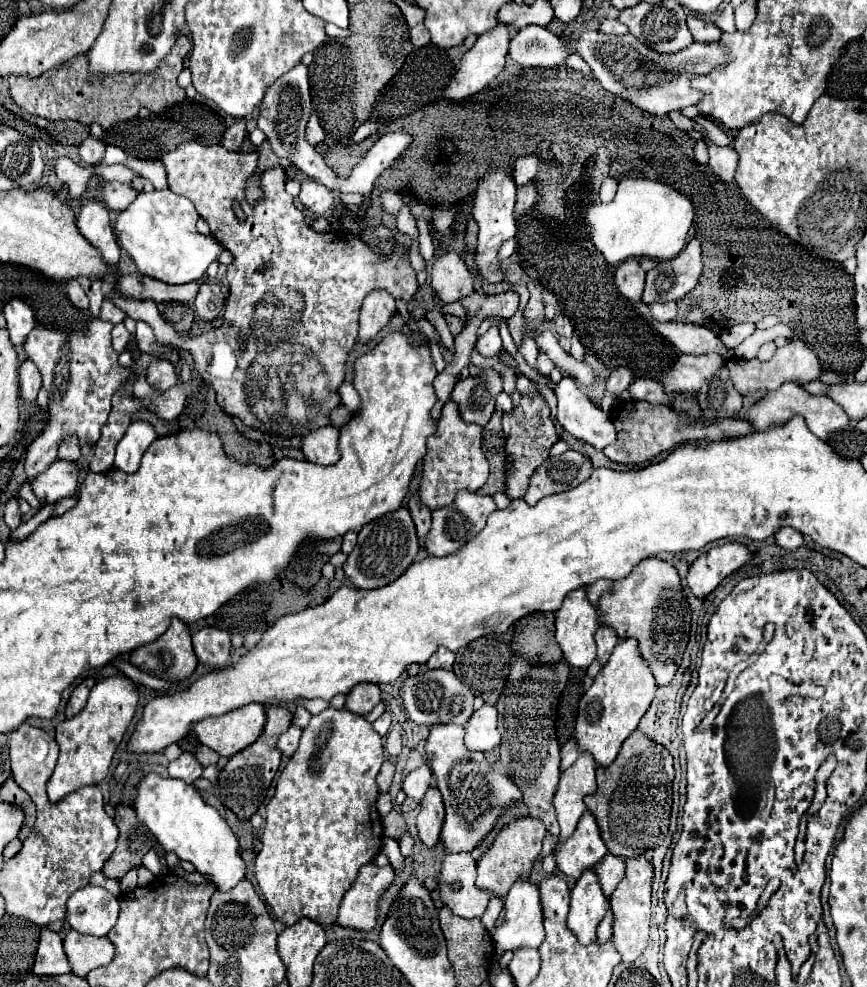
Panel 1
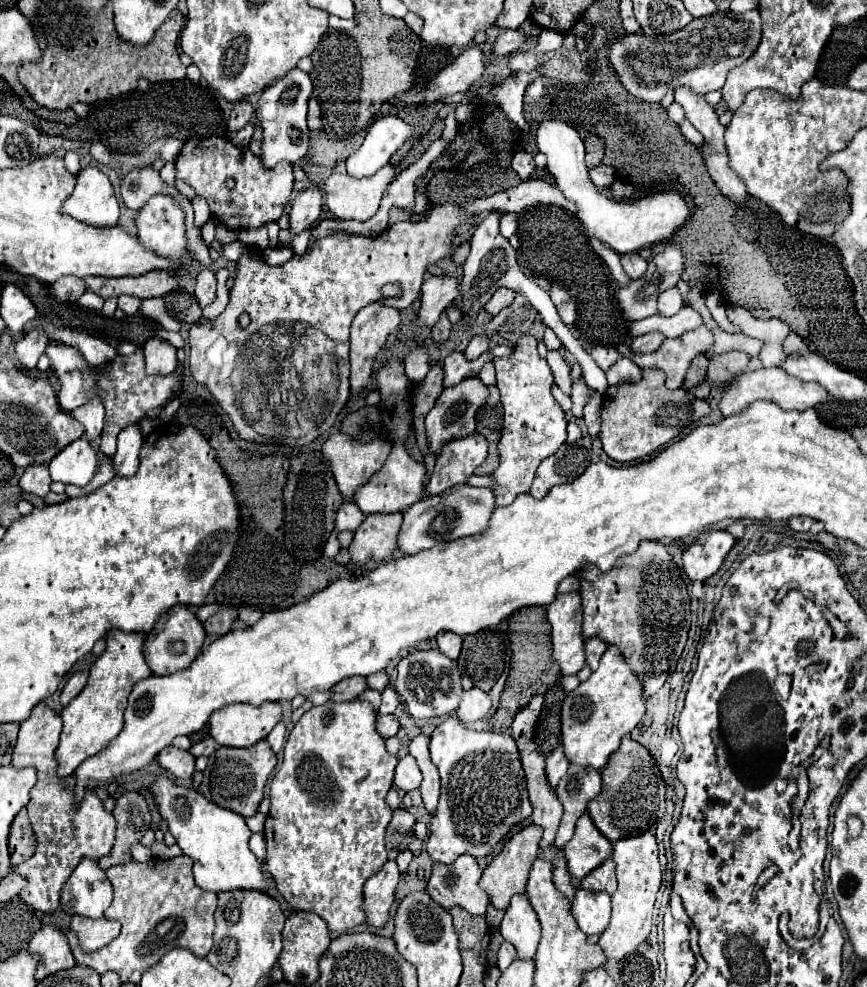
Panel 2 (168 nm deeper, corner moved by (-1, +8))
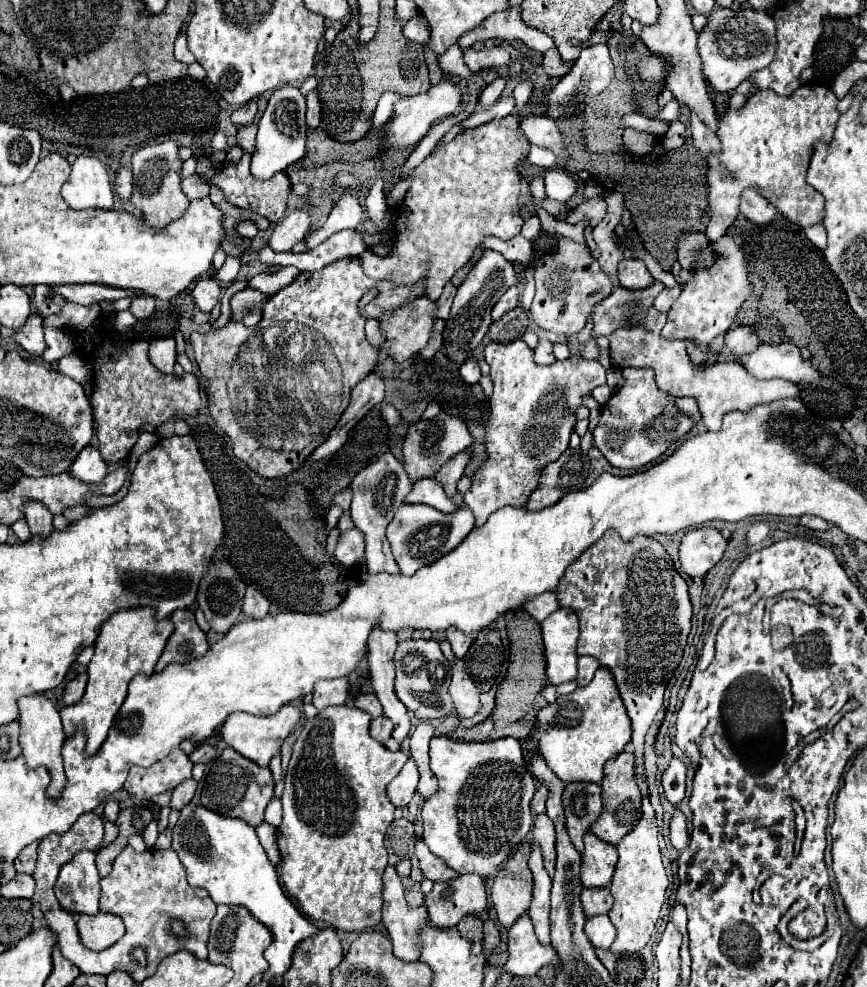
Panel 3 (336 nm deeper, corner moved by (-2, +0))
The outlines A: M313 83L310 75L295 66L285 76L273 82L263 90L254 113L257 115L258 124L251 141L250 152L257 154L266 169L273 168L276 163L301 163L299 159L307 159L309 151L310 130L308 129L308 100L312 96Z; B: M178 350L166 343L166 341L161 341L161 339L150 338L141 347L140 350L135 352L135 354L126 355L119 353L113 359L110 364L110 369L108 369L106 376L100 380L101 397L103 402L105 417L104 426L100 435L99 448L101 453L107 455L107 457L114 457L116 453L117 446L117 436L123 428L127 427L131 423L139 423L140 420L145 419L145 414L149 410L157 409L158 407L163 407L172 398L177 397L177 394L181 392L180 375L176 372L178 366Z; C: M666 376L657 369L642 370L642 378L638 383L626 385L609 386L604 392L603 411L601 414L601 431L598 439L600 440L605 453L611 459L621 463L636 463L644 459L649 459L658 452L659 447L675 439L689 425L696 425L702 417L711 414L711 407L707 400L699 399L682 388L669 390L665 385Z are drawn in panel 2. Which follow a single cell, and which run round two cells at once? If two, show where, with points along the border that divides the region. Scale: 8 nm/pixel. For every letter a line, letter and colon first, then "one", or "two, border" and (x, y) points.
A: two, border (258, 123), (262, 132), (261, 158)
B: two, border (141, 349), (145, 362), (144, 369), (148, 373), (168, 374), (173, 371), (175, 372)
C: one

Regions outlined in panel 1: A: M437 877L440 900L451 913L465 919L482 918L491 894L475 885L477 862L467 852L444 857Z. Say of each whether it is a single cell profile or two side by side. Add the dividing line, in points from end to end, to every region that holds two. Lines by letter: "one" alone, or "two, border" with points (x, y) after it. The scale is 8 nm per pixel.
A: one

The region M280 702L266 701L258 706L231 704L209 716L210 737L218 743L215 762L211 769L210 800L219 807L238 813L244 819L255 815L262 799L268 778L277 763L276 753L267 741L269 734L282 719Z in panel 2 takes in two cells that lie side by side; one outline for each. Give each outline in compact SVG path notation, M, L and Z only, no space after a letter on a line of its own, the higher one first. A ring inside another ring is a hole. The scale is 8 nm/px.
M266 701L258 706L231 704L209 716L209 733L218 746L251 747L267 738L282 719L280 702Z
M267 738L261 739L251 747L236 748L218 746L215 750L215 762L211 769L210 800L219 807L238 813L244 819L255 815L262 799L268 778L277 763L276 753L270 749Z

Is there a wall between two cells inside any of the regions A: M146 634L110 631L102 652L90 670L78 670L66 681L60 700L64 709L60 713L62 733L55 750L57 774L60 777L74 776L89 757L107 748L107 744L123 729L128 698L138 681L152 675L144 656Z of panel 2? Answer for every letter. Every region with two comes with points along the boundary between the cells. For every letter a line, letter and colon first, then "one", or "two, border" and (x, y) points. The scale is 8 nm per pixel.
A: two, border (90, 670), (84, 687), (64, 707)

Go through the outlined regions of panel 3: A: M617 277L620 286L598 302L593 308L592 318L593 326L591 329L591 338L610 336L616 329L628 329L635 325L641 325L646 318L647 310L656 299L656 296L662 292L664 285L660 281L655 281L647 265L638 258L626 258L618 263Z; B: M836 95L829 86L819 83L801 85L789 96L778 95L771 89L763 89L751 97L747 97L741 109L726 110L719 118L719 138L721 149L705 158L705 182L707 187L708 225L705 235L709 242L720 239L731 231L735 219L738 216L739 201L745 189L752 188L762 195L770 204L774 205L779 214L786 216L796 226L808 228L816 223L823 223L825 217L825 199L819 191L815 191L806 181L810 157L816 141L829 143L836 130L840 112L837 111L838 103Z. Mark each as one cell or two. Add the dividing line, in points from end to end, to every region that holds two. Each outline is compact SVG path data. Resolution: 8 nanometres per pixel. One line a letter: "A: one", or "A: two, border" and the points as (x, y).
A: two, border (655, 281), (646, 288), (635, 290), (620, 286)
B: one

